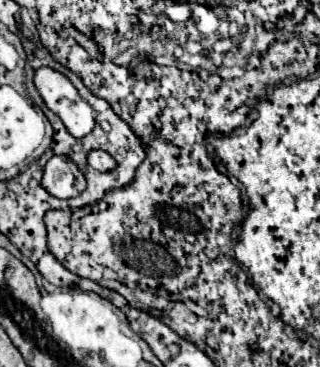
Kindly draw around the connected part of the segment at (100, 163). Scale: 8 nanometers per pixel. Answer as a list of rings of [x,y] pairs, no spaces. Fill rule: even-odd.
[[[92,150],[88,154],[88,164],[90,164],[90,168],[94,168],[98,172],[116,170],[116,160],[108,152],[104,152],[104,150]]]

